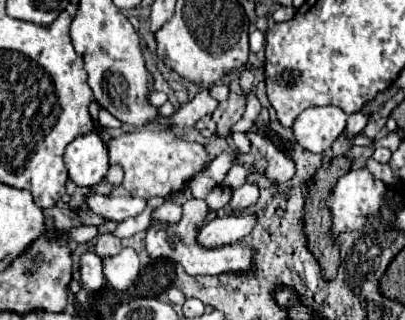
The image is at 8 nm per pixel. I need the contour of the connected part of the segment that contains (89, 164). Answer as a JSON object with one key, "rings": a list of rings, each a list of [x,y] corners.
{"rings":[[[95,129],[89,135],[77,137],[65,149],[65,165],[73,183],[83,187],[93,187],[105,179],[109,171],[107,147],[101,133]]]}

